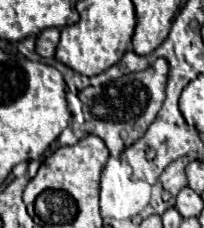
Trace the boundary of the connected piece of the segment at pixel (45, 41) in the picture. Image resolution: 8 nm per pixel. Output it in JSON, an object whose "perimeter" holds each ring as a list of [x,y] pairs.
{"perimeter":[[[44,29],[38,37],[36,37],[36,53],[40,57],[54,57],[54,51],[56,51],[56,45],[58,45],[58,39],[60,39],[60,29]]]}

